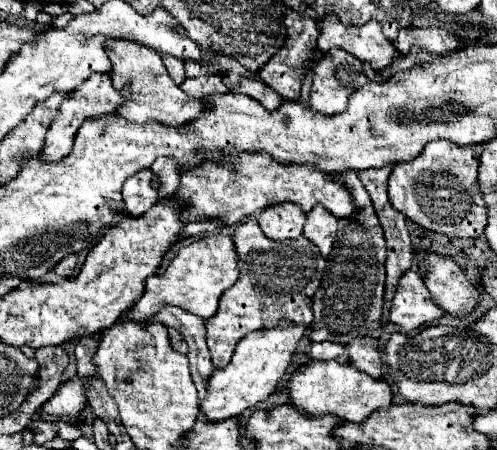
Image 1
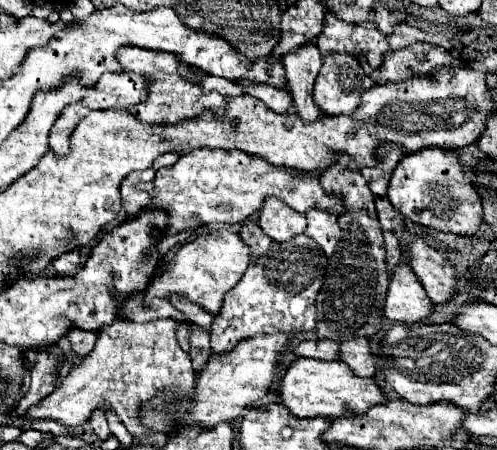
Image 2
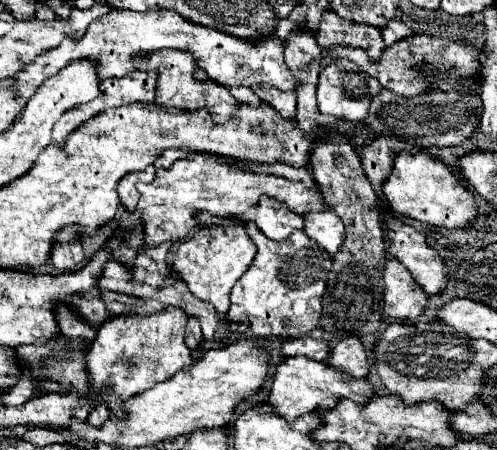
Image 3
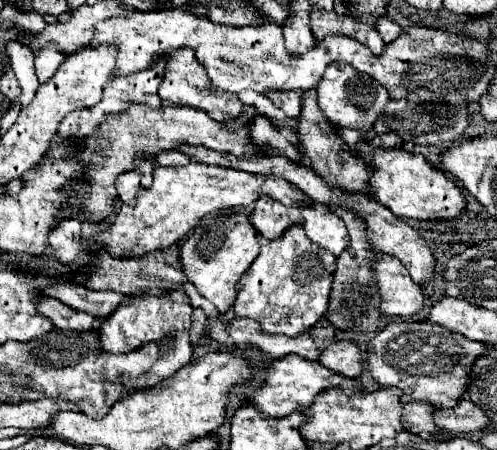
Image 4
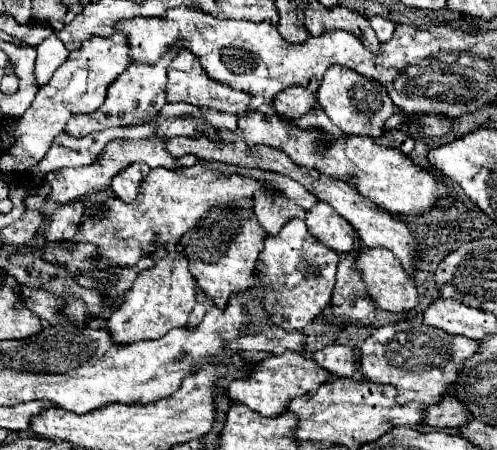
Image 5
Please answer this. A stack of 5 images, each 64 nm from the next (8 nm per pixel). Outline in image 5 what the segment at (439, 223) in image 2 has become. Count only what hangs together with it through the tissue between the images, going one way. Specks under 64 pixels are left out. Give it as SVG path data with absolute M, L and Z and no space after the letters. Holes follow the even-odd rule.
M262 106L262 112L248 114L246 118L238 120L238 128L244 134L246 144L256 146L272 146L276 150L282 150L292 158L294 164L304 168L314 168L322 174L328 174L332 178L344 180L358 188L358 192L366 198L370 198L380 208L398 214L398 216L418 216L428 212L430 208L448 208L454 204L454 190L446 182L434 178L428 170L414 164L404 152L396 148L386 148L374 144L368 136L348 136L338 138L326 146L318 146L316 142L316 130L300 130L288 122L284 122L272 106Z

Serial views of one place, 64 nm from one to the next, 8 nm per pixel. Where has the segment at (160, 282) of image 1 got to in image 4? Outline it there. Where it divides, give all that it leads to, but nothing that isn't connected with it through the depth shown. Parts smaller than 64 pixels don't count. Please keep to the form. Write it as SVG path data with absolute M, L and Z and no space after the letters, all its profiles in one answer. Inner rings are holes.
M244 212L232 216L206 216L180 246L180 264L184 266L184 274L200 296L216 304L220 314L232 308L232 300L236 298L236 284L260 252L256 234L258 232L252 228L248 214Z

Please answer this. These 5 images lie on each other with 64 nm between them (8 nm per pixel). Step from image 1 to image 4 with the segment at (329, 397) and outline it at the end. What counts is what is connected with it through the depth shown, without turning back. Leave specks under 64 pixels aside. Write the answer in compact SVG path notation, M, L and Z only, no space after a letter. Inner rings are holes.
M288 354L284 358L274 360L272 368L266 370L266 382L260 390L256 390L256 394L250 398L250 402L264 414L264 416L272 416L272 418L284 418L292 412L298 412L302 408L312 406L316 394L330 390L330 388L340 388L344 390L348 396L356 396L356 394L364 394L364 388L356 384L356 380L340 376L328 368L324 368L320 362L316 360L306 360L300 358L296 354Z

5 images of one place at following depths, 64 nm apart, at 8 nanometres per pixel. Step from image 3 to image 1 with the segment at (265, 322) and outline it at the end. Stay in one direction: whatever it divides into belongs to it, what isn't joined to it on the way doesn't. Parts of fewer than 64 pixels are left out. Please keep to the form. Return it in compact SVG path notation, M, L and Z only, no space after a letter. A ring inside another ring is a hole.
M254 220L240 222L232 234L240 276L222 298L216 316L206 320L206 344L210 350L212 366L226 368L232 358L234 346L248 332L274 328L280 318L288 318L294 324L312 324L312 296L320 286L326 260L318 248L304 236L296 240L272 242L268 240Z

